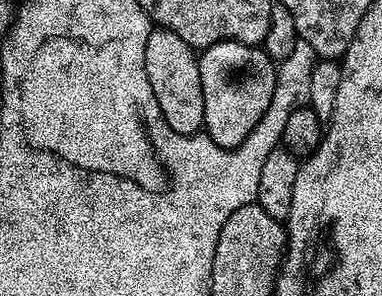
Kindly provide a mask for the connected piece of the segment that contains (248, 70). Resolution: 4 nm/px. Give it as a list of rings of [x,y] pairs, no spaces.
[[[219,41],[217,45],[203,50],[198,60],[202,75],[202,99],[204,100],[203,132],[218,147],[223,149],[238,147],[246,139],[246,135],[250,135],[250,131],[258,127],[258,123],[266,115],[266,107],[270,107],[270,99],[274,99],[277,62],[271,60],[263,48],[243,45],[237,41]]]

